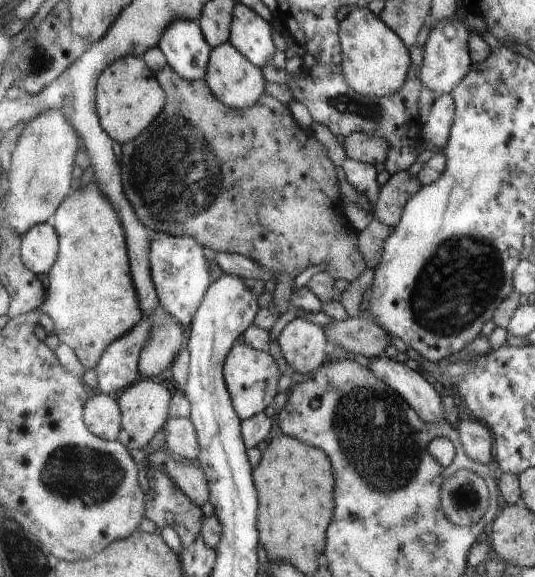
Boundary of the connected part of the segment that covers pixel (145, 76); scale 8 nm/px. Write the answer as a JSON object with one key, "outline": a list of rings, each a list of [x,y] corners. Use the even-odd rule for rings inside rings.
{"outline":[[[143,56],[117,59],[100,77],[98,107],[104,128],[123,146],[143,135],[165,111],[168,95],[158,79],[158,74],[149,67]]]}

